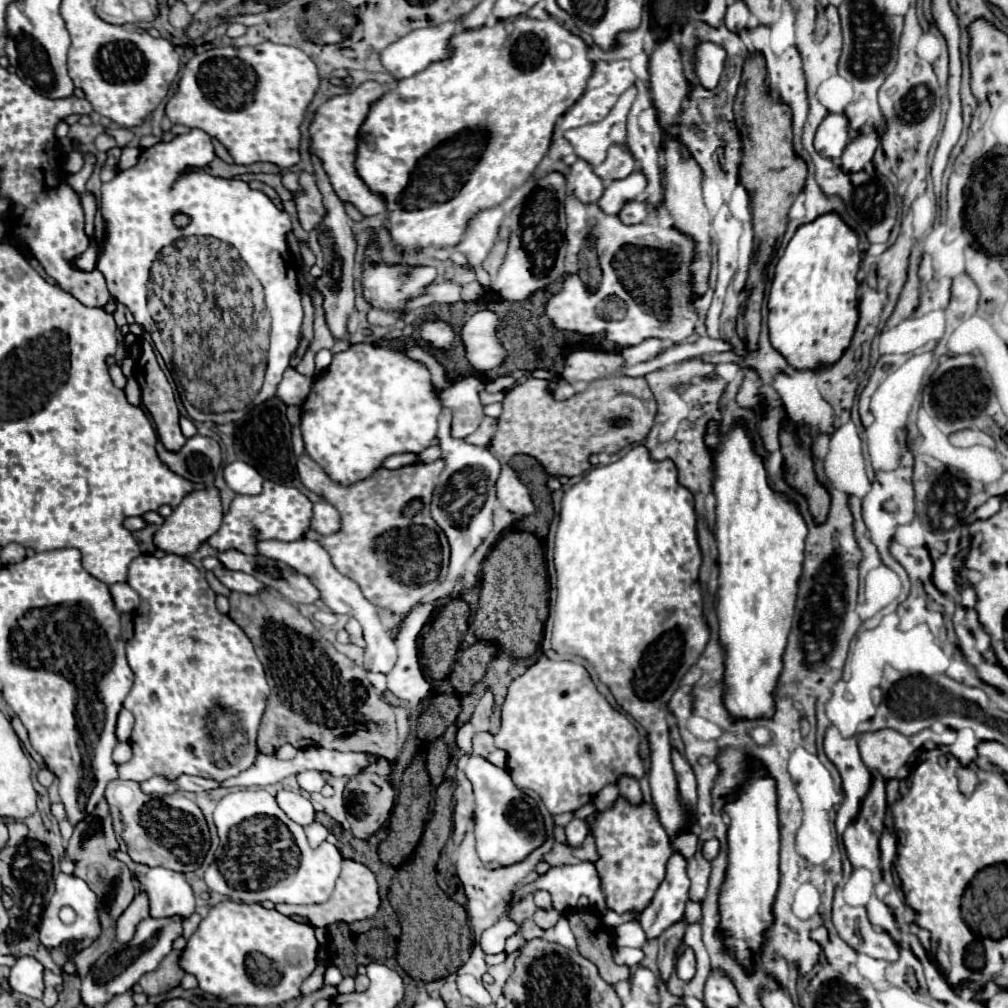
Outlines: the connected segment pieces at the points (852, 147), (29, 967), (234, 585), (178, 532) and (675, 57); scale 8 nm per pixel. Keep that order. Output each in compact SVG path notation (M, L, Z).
M872 130L870 134L856 136L846 148L840 158L840 168L846 170L846 174L864 170L872 162L872 154L878 146L878 134Z
M20 956L16 964L10 968L10 986L12 990L32 996L32 998L42 998L44 992L44 982L42 982L42 970L44 966L30 956Z
M208 556L202 560L204 568L214 572L214 576L224 584L228 586L230 590L236 590L236 592L246 592L246 594L256 594L258 590L264 588L262 582L258 582L254 576L246 574L246 572L234 572L234 570L228 570L216 556Z
M206 488L188 494L174 512L164 518L164 524L156 530L154 534L154 546L168 552L168 554L178 554L178 556L188 556L196 552L222 524L222 504L216 488Z
M672 40L660 42L650 58L650 92L664 128L676 122L682 98L688 94L688 80L682 70L682 56Z

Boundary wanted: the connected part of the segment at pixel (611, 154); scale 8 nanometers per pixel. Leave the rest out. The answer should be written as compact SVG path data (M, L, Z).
M612 146L608 150L608 156L602 164L594 166L594 174L598 174L604 182L612 182L612 180L622 180L628 178L632 172L636 172L638 166L634 162L634 158L628 154L626 146Z

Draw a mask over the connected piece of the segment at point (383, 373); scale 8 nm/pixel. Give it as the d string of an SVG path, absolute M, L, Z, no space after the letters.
M360 342L334 354L332 364L316 374L312 390L302 404L300 430L306 454L316 464L322 466L322 460L336 460L336 476L372 476L372 472L380 466L378 460L386 460L388 456L402 452L420 454L428 448L436 438L436 418L440 410L440 398L430 382L430 372L422 362L388 346Z

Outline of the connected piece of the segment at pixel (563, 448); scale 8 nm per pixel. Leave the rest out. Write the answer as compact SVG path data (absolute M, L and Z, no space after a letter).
M608 376L594 380L566 402L556 402L546 390L546 382L532 378L512 388L504 398L502 408L504 410L498 418L498 430L488 450L502 464L502 472L496 484L498 500L506 510L514 512L512 515L516 519L524 516L522 512L516 512L516 472L508 466L512 456L528 452L538 456L552 456L552 472L560 472L560 476L568 478L580 476L588 470L590 454L616 454L630 444L640 444L654 426L656 416L656 400L646 380L628 376Z

